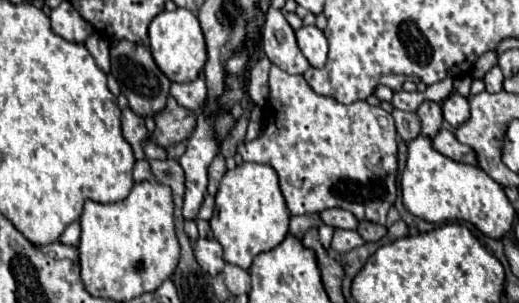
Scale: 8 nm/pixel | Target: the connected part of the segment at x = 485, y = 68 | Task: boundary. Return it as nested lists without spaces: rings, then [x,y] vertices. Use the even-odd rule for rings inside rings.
[[[487,52],[487,54],[483,54],[483,56],[477,60],[477,64],[475,64],[473,78],[483,80],[483,76],[485,76],[493,66],[497,66],[497,54],[495,54],[495,52]]]

